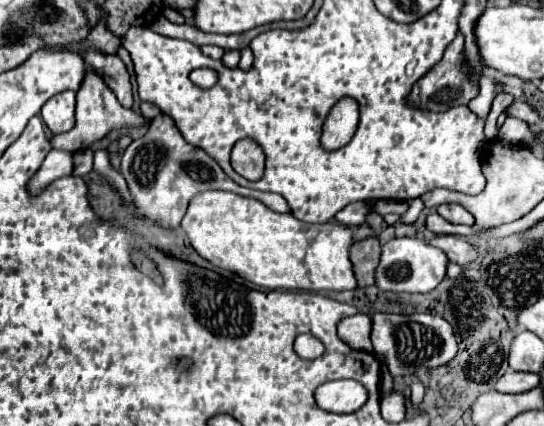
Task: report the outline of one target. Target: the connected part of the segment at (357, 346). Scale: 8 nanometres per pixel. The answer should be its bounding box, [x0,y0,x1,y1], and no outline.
[338,314,372,352]

